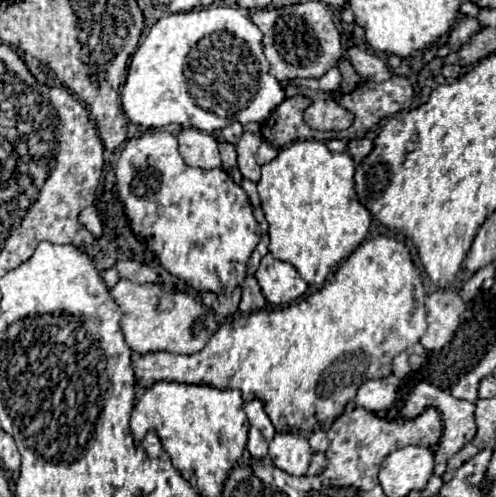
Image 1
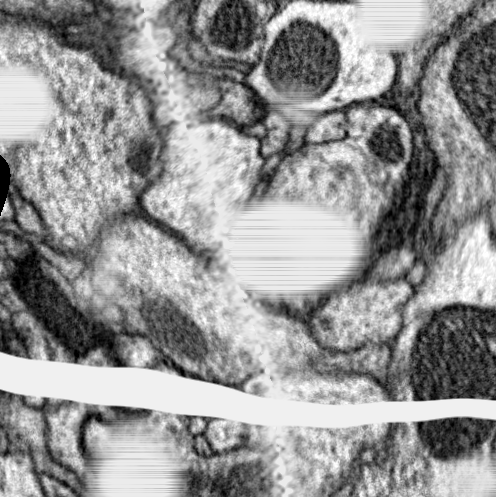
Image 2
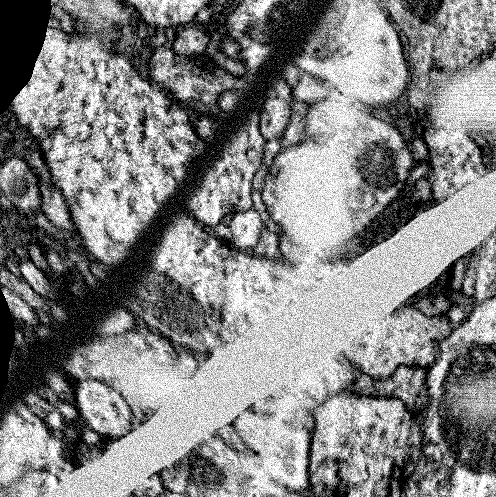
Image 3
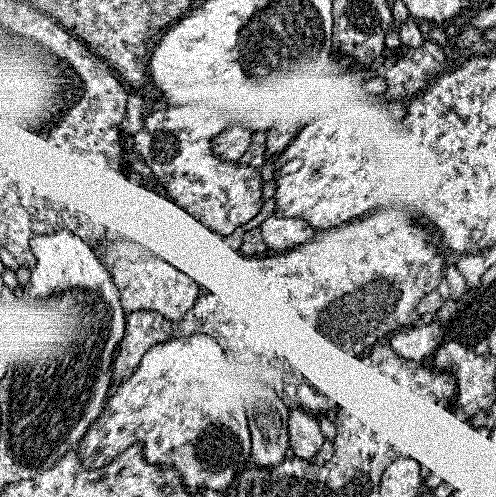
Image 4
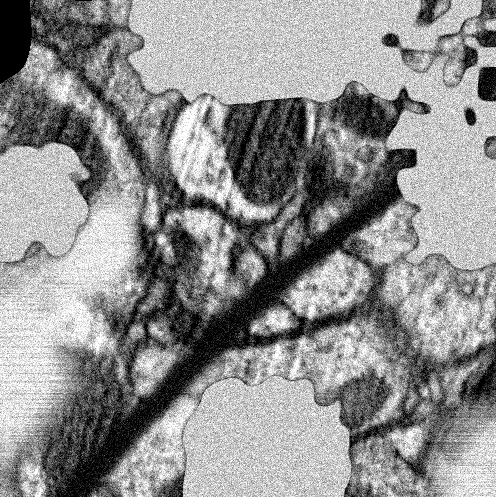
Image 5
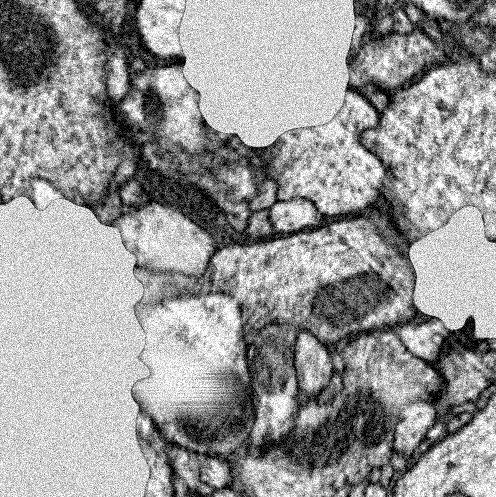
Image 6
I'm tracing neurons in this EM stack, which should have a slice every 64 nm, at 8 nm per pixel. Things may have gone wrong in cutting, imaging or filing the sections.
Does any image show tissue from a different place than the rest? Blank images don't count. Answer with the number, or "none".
none

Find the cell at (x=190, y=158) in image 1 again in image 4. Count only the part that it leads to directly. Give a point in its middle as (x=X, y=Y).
(x=232, y=143)

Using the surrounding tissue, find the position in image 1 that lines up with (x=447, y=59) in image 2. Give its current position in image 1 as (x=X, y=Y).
(x=64, y=105)

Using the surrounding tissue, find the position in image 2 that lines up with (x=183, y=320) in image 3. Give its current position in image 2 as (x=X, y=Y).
(x=191, y=350)

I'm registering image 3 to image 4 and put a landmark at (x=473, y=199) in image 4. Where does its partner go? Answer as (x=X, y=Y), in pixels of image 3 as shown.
(x=126, y=218)

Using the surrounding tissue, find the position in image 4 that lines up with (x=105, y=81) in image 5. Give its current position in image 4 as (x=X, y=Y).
(x=66, y=7)

